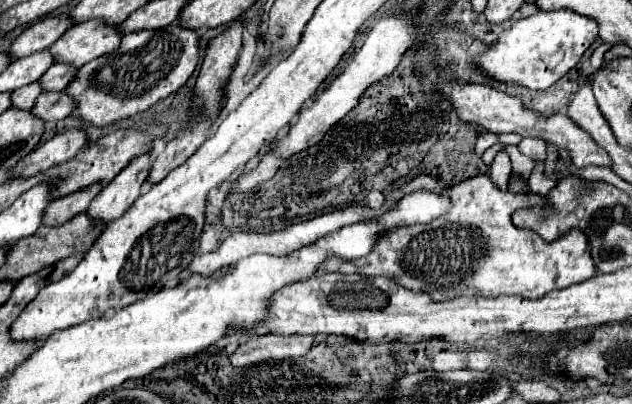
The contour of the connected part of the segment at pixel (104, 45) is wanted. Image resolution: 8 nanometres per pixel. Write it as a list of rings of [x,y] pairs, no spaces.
[[[90,19],[74,25],[66,31],[52,47],[52,55],[58,63],[70,63],[74,67],[82,67],[88,61],[116,51],[122,43],[122,33],[118,25],[108,25],[98,19]]]

